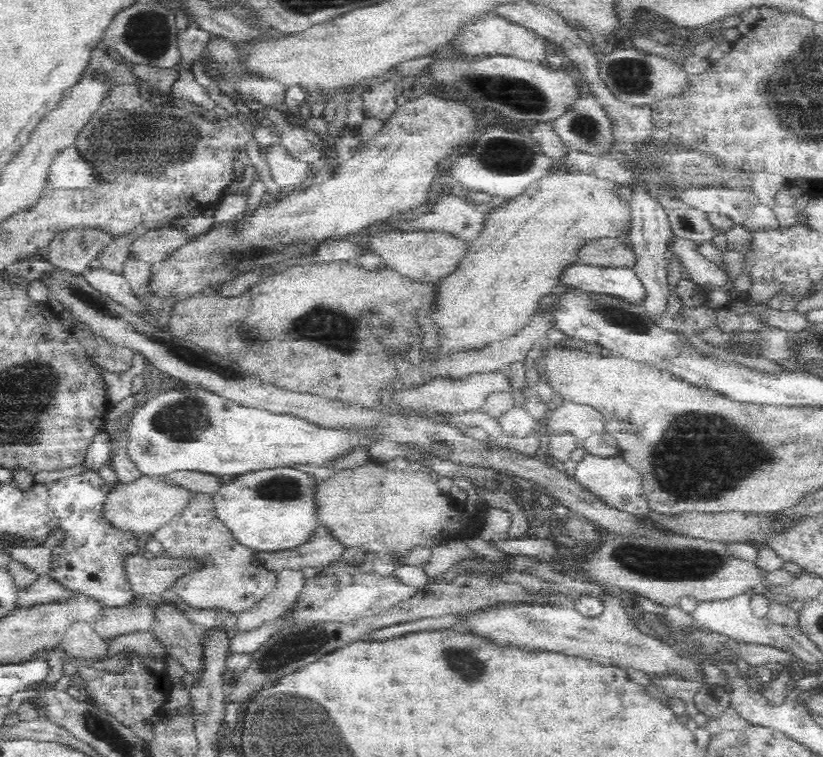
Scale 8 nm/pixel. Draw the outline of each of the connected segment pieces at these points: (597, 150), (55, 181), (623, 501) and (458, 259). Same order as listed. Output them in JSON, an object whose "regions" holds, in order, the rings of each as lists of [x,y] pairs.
{"regions":[[[[588,94],[582,97],[571,110],[571,113],[567,112],[552,123],[556,134],[564,141],[564,144],[574,151],[597,156],[612,154],[612,125],[610,125],[610,119],[592,95]]],[[[74,146],[64,148],[50,160],[46,184],[54,188],[88,188],[94,184],[90,167]]],[[[585,452],[582,459],[577,462],[572,476],[588,492],[592,493],[602,503],[620,512],[628,513],[631,517],[637,513],[648,512],[650,509],[640,476],[621,457],[599,457],[590,452]]],[[[442,230],[398,233],[384,231],[370,238],[371,252],[382,257],[382,263],[395,268],[412,280],[437,282],[452,274],[466,258],[470,242]]]]}

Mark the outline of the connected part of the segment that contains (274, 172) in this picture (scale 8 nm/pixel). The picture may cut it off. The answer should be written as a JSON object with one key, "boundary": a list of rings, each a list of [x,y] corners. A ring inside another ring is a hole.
{"boundary":[[[281,144],[269,148],[267,165],[272,179],[282,188],[299,189],[309,182],[307,164],[292,157]]]}

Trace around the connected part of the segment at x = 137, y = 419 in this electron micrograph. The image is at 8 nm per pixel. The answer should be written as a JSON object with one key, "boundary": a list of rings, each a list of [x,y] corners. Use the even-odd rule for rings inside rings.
{"boundary":[[[190,387],[186,390],[176,391],[172,389],[171,391],[166,391],[164,394],[157,396],[152,400],[148,400],[145,403],[137,404],[134,412],[130,414],[130,422],[122,427],[122,435],[119,438],[120,444],[126,447],[126,454],[130,458],[130,462],[136,466],[136,468],[142,473],[142,476],[150,477],[164,477],[174,474],[174,472],[202,472],[207,474],[219,475],[246,475],[251,471],[260,471],[261,469],[272,469],[277,467],[287,467],[293,465],[304,465],[311,463],[312,465],[322,466],[324,463],[328,463],[333,457],[346,452],[351,446],[355,444],[370,445],[371,440],[369,436],[361,436],[361,434],[349,434],[348,432],[339,432],[338,430],[323,430],[322,428],[317,428],[304,420],[297,420],[292,416],[282,416],[280,414],[272,414],[270,412],[249,408],[248,406],[243,406],[229,400],[225,396],[219,395],[218,393],[213,393],[212,391],[206,391],[202,387]]]}

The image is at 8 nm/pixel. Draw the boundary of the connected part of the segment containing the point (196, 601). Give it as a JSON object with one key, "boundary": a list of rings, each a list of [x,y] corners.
{"boundary":[[[198,493],[197,497],[191,502],[191,505],[177,517],[174,517],[168,524],[165,524],[153,533],[153,538],[166,550],[170,557],[198,558],[205,562],[204,568],[197,570],[191,575],[182,577],[172,585],[171,589],[174,591],[174,594],[180,600],[183,600],[186,606],[190,605],[199,609],[218,607],[237,613],[240,610],[244,610],[244,608],[254,606],[268,590],[274,588],[276,573],[268,573],[268,571],[256,567],[254,561],[252,561],[252,555],[255,553],[249,551],[248,548],[240,547],[240,544],[233,540],[228,529],[224,527],[220,520],[216,519],[216,515],[212,510],[211,495]]]}

